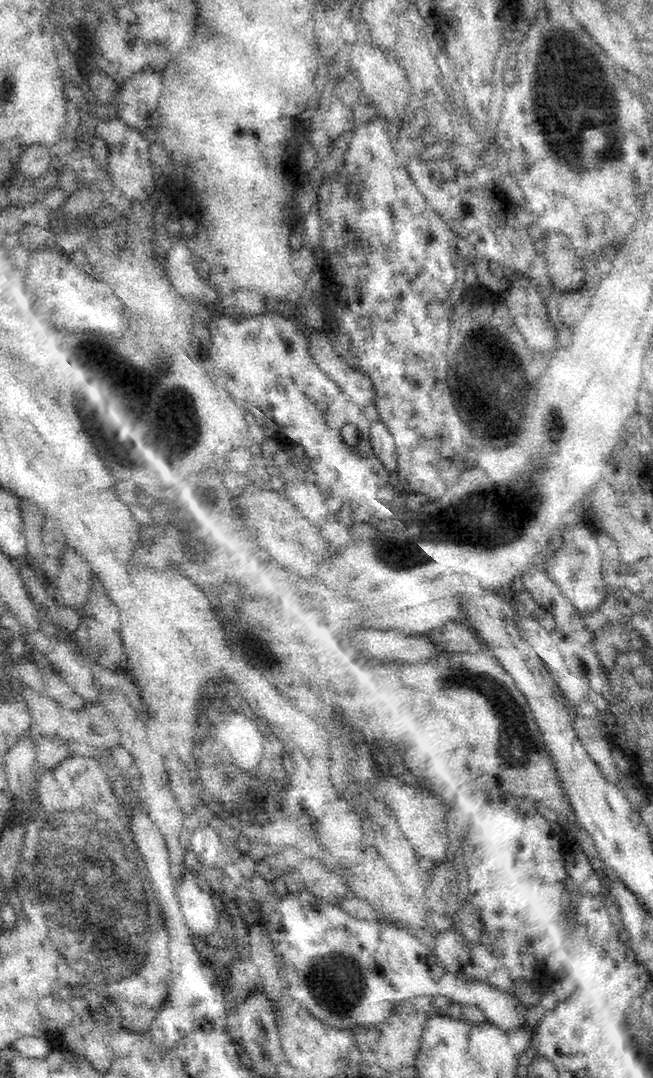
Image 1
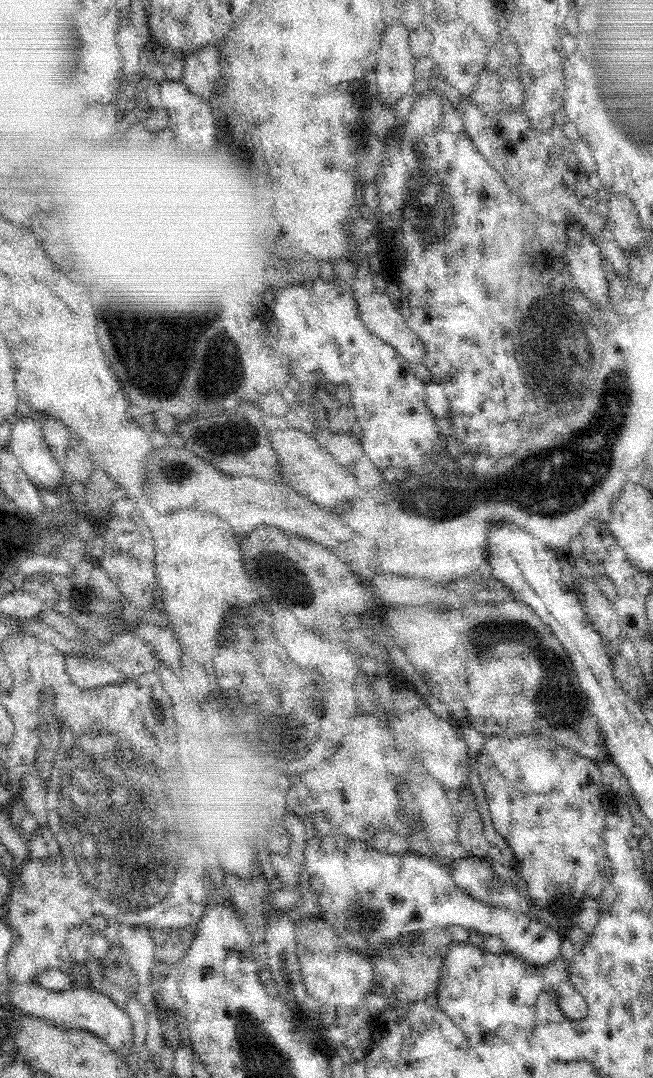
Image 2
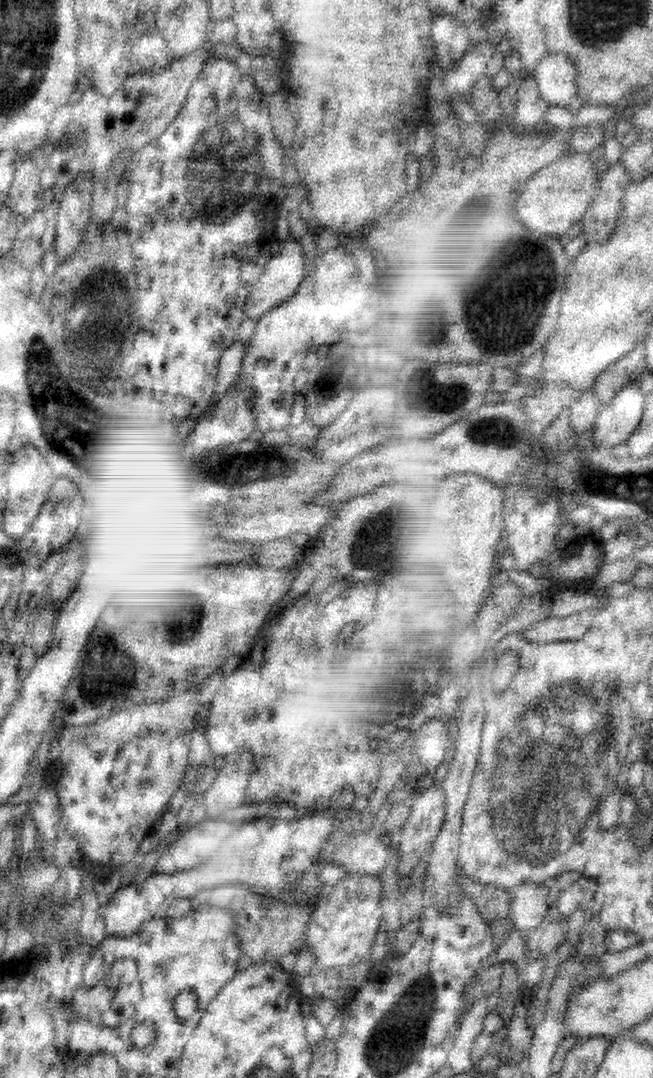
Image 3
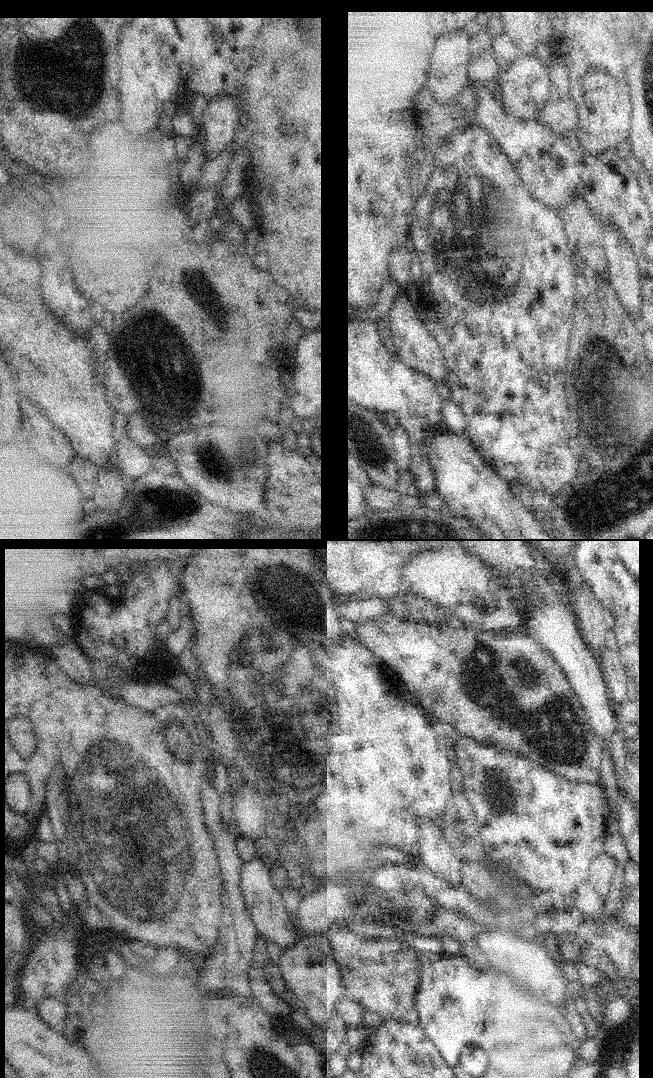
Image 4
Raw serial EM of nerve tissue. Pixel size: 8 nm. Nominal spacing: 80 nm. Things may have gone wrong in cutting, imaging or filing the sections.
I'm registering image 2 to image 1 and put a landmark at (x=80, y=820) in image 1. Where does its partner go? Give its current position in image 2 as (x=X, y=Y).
(x=109, y=751)

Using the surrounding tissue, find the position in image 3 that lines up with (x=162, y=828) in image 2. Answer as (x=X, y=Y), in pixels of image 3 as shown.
(x=504, y=788)

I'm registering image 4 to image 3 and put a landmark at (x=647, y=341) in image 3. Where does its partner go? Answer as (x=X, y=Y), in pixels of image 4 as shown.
(x=26, y=413)

